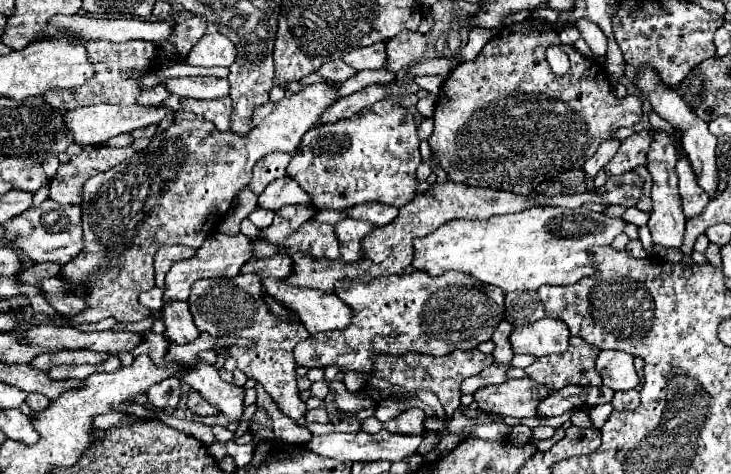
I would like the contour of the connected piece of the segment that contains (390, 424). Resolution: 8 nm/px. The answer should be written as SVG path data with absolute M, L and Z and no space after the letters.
M409 409L397 415L395 419L385 421L383 429L391 433L401 433L401 435L415 435L415 433L423 433L423 419L425 419L425 413L421 409Z

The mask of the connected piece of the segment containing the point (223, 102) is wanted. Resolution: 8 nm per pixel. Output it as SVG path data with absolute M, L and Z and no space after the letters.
M181 99L185 109L201 115L203 119L217 125L219 131L227 131L231 127L231 99L215 99L215 101L197 101L197 99Z

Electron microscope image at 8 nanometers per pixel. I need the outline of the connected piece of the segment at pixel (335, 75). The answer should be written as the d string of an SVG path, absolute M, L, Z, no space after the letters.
M333 61L333 63L325 63L321 65L321 71L317 71L323 79L327 81L335 81L335 83L343 83L349 77L353 77L357 71L353 71L353 67L349 67L343 61Z

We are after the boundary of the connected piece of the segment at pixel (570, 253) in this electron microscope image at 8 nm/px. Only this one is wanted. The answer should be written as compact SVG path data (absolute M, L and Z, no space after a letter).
M531 207L515 215L495 215L485 221L455 219L441 225L431 235L413 239L415 247L415 269L425 269L429 275L443 275L445 271L463 271L477 277L483 283L497 285L505 293L509 291L537 291L541 285L573 285L581 277L595 275L593 267L593 247L611 245L611 241L625 231L627 221L621 217L609 217L605 213L595 213L585 207L565 209L565 207Z

